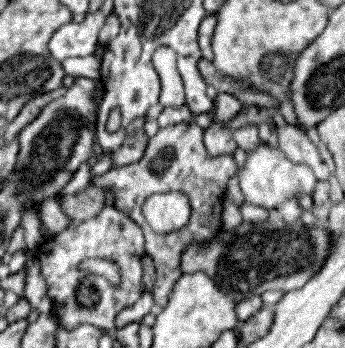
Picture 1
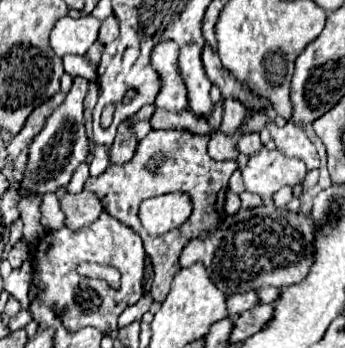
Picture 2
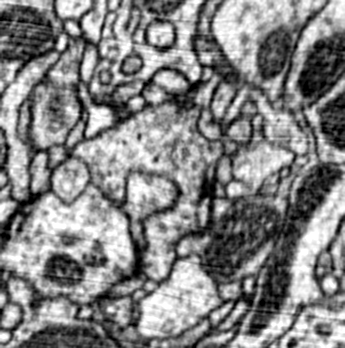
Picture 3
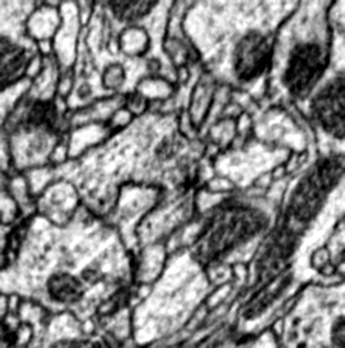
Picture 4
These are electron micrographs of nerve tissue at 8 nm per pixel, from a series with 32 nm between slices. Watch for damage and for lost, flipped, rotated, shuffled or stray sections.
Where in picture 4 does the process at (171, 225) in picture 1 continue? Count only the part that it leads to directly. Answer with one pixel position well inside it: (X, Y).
(134, 202)

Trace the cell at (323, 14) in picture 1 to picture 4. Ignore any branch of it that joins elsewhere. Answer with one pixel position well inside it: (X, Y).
(235, 21)

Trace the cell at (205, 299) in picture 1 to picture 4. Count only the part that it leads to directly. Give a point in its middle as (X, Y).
(184, 287)

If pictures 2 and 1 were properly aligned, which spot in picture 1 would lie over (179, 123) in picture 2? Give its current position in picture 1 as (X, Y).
(180, 118)

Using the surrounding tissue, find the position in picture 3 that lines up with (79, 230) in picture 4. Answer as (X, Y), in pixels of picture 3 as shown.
(85, 212)

